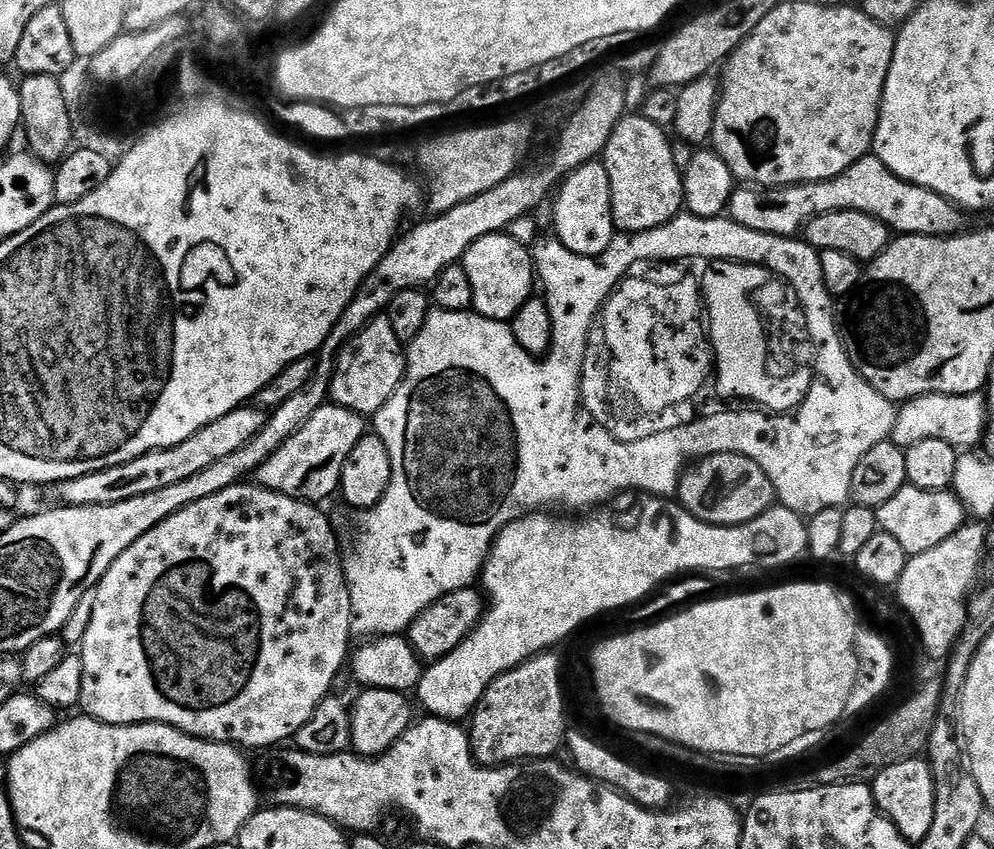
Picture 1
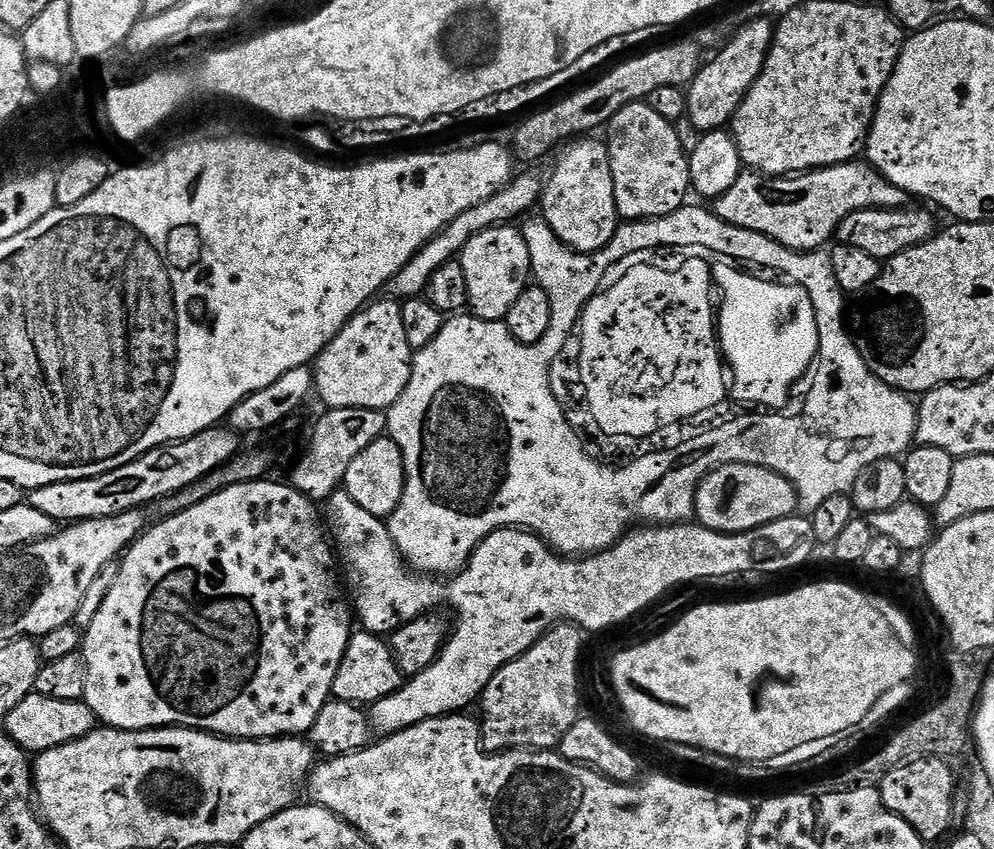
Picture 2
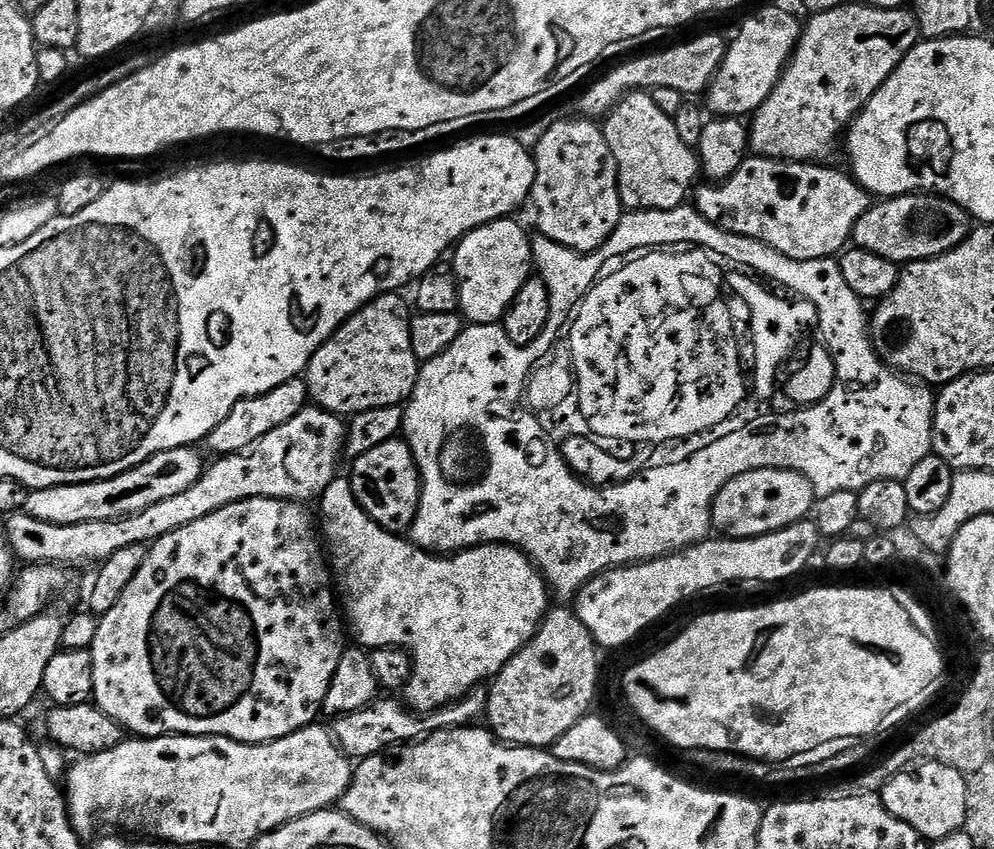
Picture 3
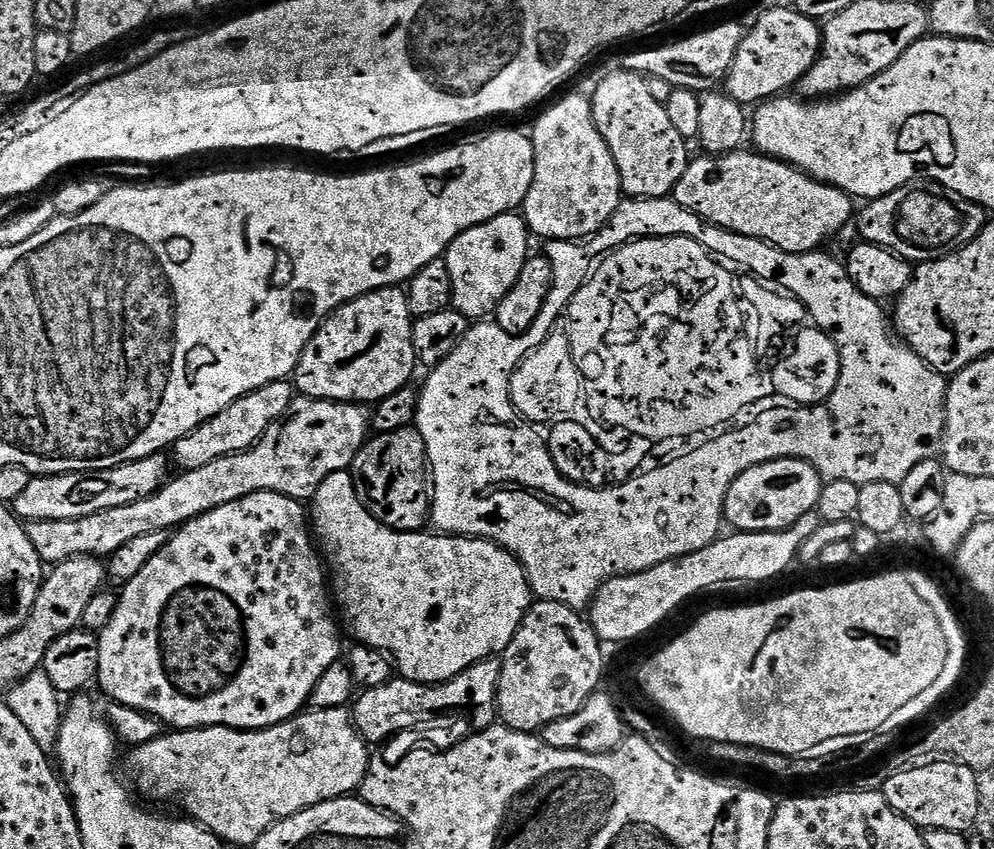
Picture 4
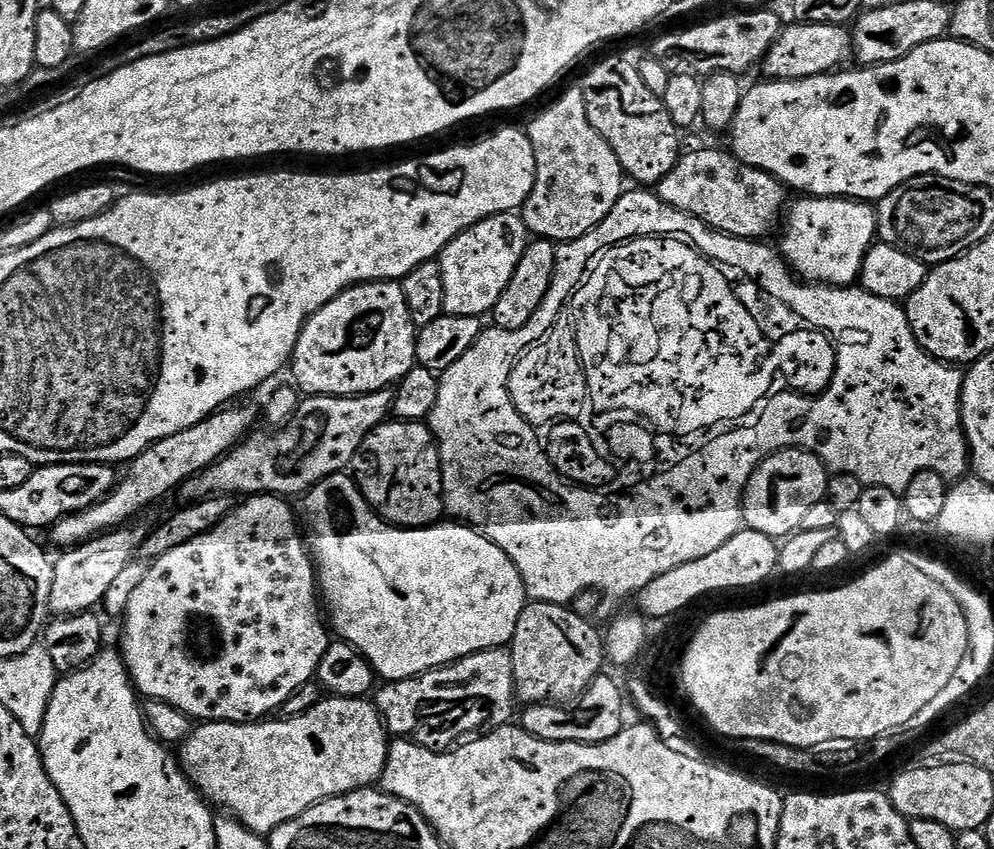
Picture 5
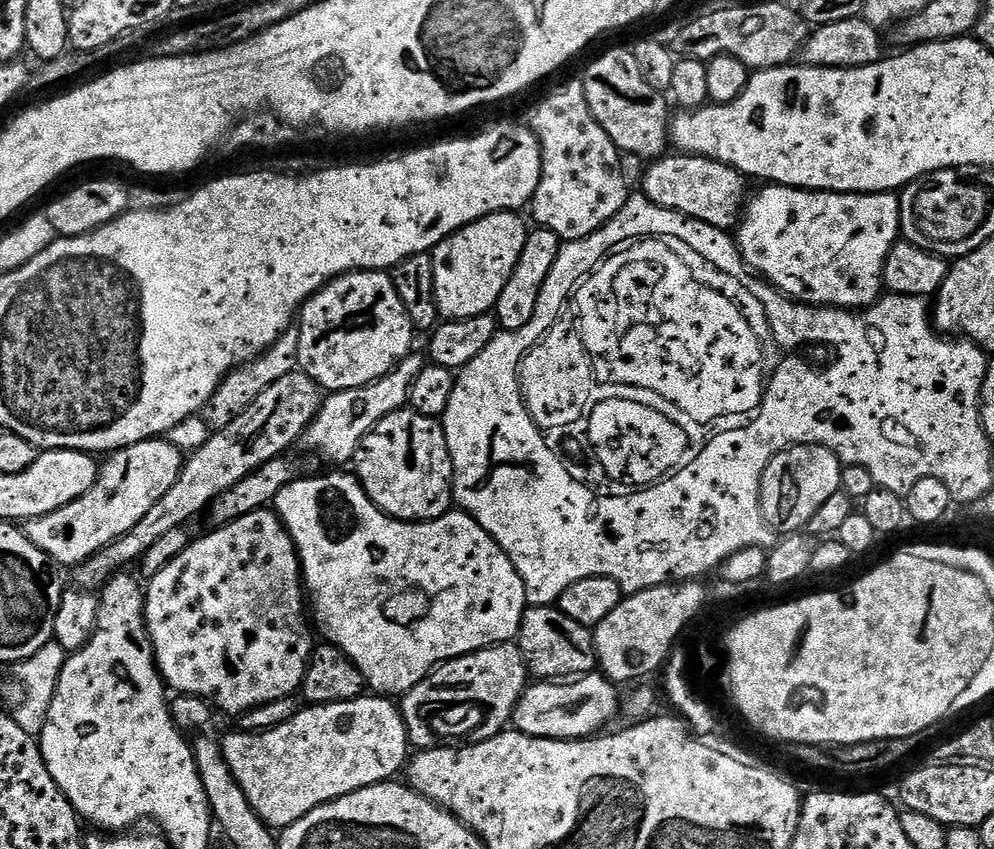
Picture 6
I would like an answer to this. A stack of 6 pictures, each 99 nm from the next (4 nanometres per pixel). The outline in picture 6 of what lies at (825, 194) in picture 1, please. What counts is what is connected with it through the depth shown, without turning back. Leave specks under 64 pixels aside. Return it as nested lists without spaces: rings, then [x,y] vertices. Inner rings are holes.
[[[665,154],[645,167],[648,169],[644,172],[643,196],[666,210],[680,212],[683,216],[701,220],[715,228],[735,229],[746,203],[746,177],[729,164],[705,156],[672,155]]]

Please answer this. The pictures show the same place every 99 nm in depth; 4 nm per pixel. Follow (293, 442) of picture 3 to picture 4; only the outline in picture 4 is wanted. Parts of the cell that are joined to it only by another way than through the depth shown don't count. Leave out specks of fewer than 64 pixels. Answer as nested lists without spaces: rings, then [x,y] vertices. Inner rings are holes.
[[[296,398],[285,416],[274,422],[274,426],[266,430],[266,434],[253,448],[236,452],[226,458],[218,458],[206,466],[198,466],[198,470],[181,471],[181,476],[173,475],[152,496],[130,502],[126,506],[114,506],[114,510],[98,510],[98,514],[73,520],[33,520],[26,528],[28,541],[45,565],[55,566],[63,560],[73,560],[76,556],[110,557],[114,550],[118,550],[118,546],[126,546],[126,542],[139,538],[142,534],[175,530],[218,506],[226,506],[226,502],[246,498],[255,492],[277,492],[301,502],[308,502],[315,496],[318,486],[322,486],[322,482],[330,478],[330,474],[351,469],[353,458],[369,436],[370,412],[365,405],[342,404],[338,400]]]

